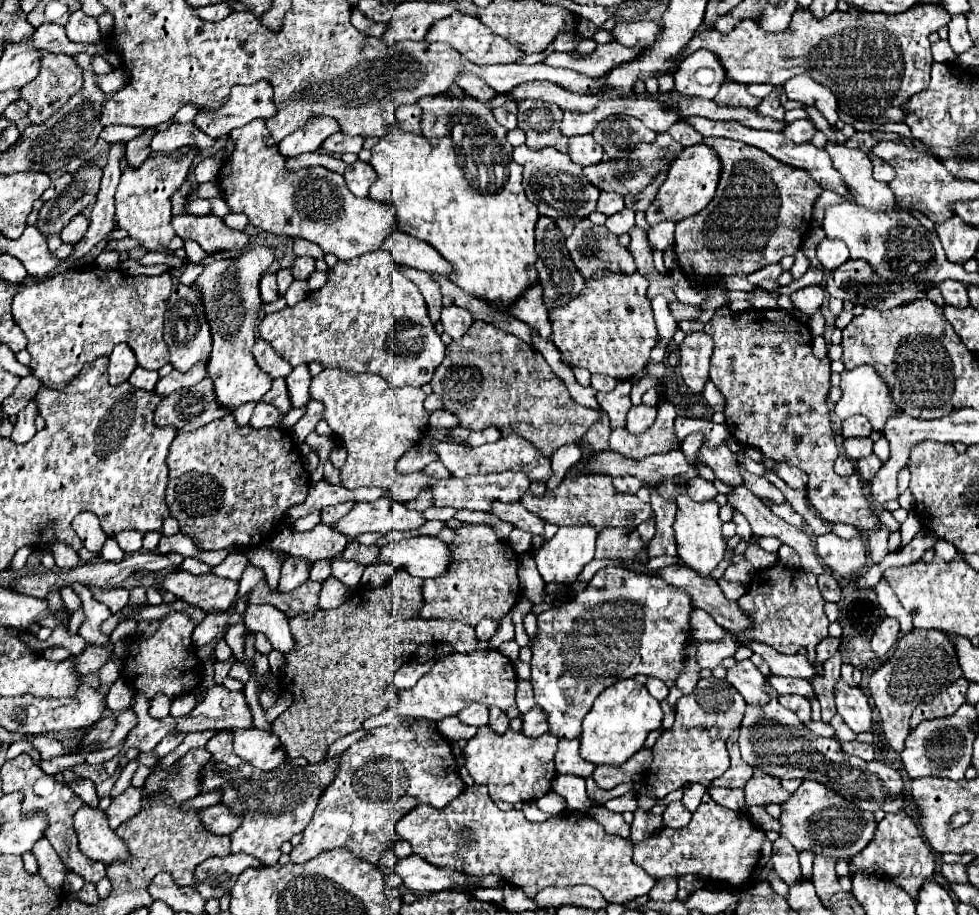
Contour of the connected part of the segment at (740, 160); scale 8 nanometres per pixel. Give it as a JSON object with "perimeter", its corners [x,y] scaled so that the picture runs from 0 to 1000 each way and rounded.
{"perimeter":[[[719,150],[719,156],[735,169],[737,193],[733,200],[731,217],[727,217],[725,224],[709,237],[701,237],[691,244],[688,274],[693,281],[695,296],[703,303],[707,298],[715,303],[766,301],[787,287],[795,287],[803,279],[811,279],[817,272],[821,255],[827,250],[829,226],[838,215],[840,204],[823,187],[801,180],[778,163],[770,163],[756,154],[735,150]]]}

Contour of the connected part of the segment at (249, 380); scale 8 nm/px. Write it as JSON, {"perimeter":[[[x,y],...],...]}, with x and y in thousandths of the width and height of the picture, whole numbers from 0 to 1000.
{"perimeter":[[[259,270],[245,279],[243,283],[212,283],[208,285],[208,296],[198,309],[206,318],[206,329],[210,336],[210,349],[217,360],[217,388],[212,395],[210,410],[219,419],[219,432],[227,447],[239,449],[249,440],[264,440],[278,421],[278,414],[261,399],[257,390],[257,379],[264,362],[264,340],[266,327],[266,303],[280,285],[280,274],[274,270]]]}

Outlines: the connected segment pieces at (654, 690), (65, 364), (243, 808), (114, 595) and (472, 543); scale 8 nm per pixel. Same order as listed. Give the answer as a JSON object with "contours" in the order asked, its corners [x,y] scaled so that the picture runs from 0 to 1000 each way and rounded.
{"contours":[[[[662,740],[662,746],[660,746],[662,755],[666,762],[670,762],[672,766],[678,766],[682,762],[682,751],[678,749],[678,744],[672,744],[668,740]]],[[[98,290],[76,294],[92,296],[72,296],[25,311],[12,329],[14,351],[29,368],[27,381],[33,388],[33,410],[45,423],[63,427],[88,399],[104,388],[112,388],[121,375],[129,375],[137,384],[143,401],[168,401],[174,395],[165,370],[168,342],[176,316],[174,301],[133,303],[123,294],[102,294]]],[[[223,799],[212,810],[210,819],[217,823],[217,832],[206,845],[206,864],[210,867],[217,862],[227,862],[227,880],[249,893],[245,906],[235,913],[237,932],[253,932],[266,939],[270,945],[282,945],[284,937],[288,934],[286,923],[296,919],[298,913],[308,910],[317,899],[329,864],[341,851],[348,824],[325,836],[298,838],[296,834],[288,834],[278,843],[266,843],[237,821],[237,799]]],[[[127,642],[104,644],[104,646],[96,648],[96,655],[102,657],[102,659],[106,659],[114,670],[121,670],[131,659],[131,644],[127,644]]],[[[472,572],[472,576],[466,578],[466,589],[460,591],[460,624],[431,637],[431,652],[433,652],[433,663],[429,668],[431,677],[462,677],[482,685],[486,685],[494,674],[513,677],[529,657],[529,639],[531,639],[529,611],[531,607],[515,589],[509,589],[501,574]]]]}

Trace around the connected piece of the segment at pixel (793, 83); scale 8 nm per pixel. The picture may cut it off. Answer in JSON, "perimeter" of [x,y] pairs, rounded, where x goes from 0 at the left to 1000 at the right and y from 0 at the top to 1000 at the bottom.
{"perimeter":[[[819,80],[819,82],[803,89],[801,99],[803,99],[805,108],[817,110],[821,115],[831,115],[834,119],[838,119],[838,123],[846,130],[846,134],[856,132],[856,108],[854,108],[854,104],[846,95],[834,91],[827,84],[827,80]]]}

